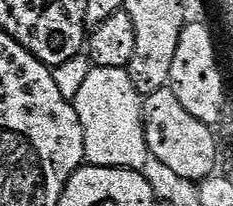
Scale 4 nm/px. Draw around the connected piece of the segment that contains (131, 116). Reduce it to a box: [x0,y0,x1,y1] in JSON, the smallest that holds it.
[73,68,149,170]

